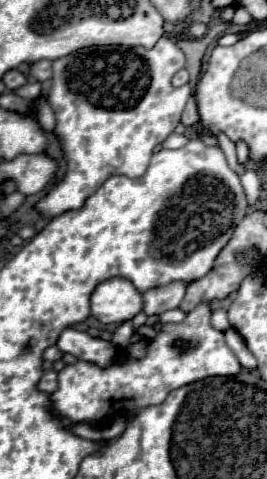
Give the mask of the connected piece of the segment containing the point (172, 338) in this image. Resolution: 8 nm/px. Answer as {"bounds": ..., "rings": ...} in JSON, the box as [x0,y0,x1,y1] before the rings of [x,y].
{"bounds":[50,301,242,427],"rings":[[[204,301],[186,313],[182,323],[164,323],[156,337],[148,341],[146,355],[140,359],[122,353],[116,355],[114,363],[108,367],[98,367],[82,359],[66,365],[62,371],[58,371],[58,389],[50,393],[56,413],[62,419],[98,427],[122,411],[138,413],[148,405],[162,403],[170,391],[182,385],[216,375],[238,375],[242,367],[228,349],[224,333],[210,325],[210,315],[210,303]]]}

